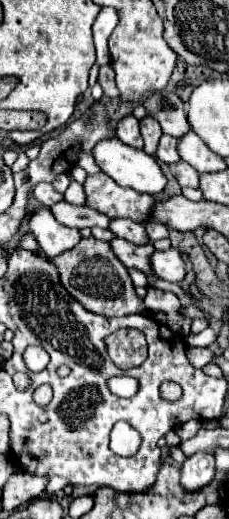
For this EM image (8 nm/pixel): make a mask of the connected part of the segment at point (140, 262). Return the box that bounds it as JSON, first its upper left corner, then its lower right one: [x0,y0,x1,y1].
[110,238,154,278]

